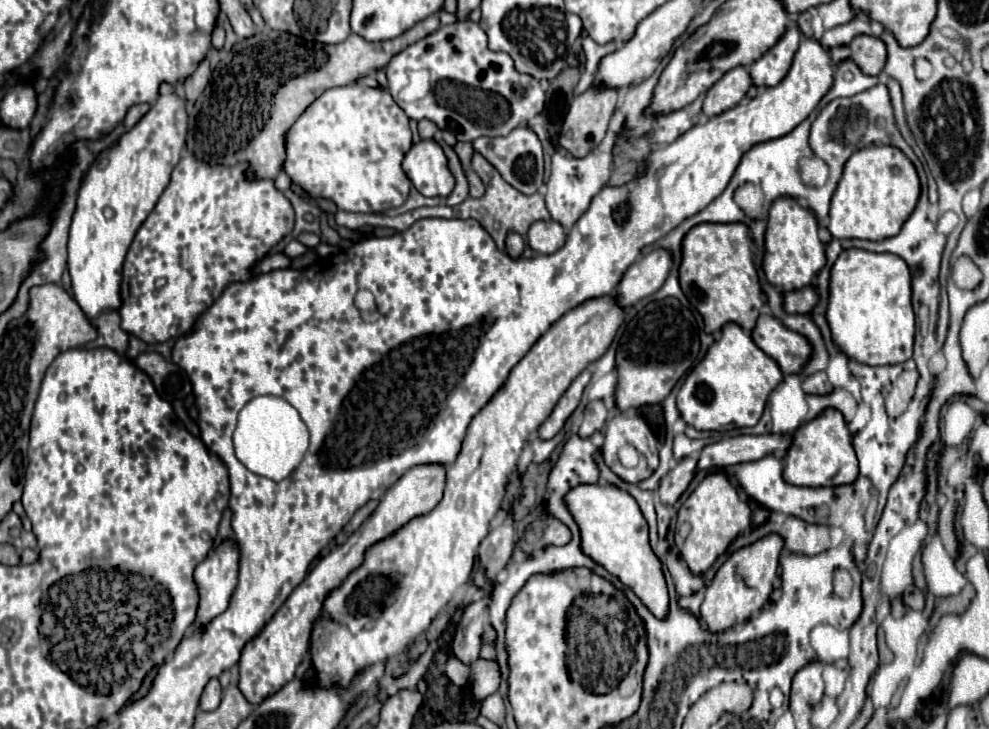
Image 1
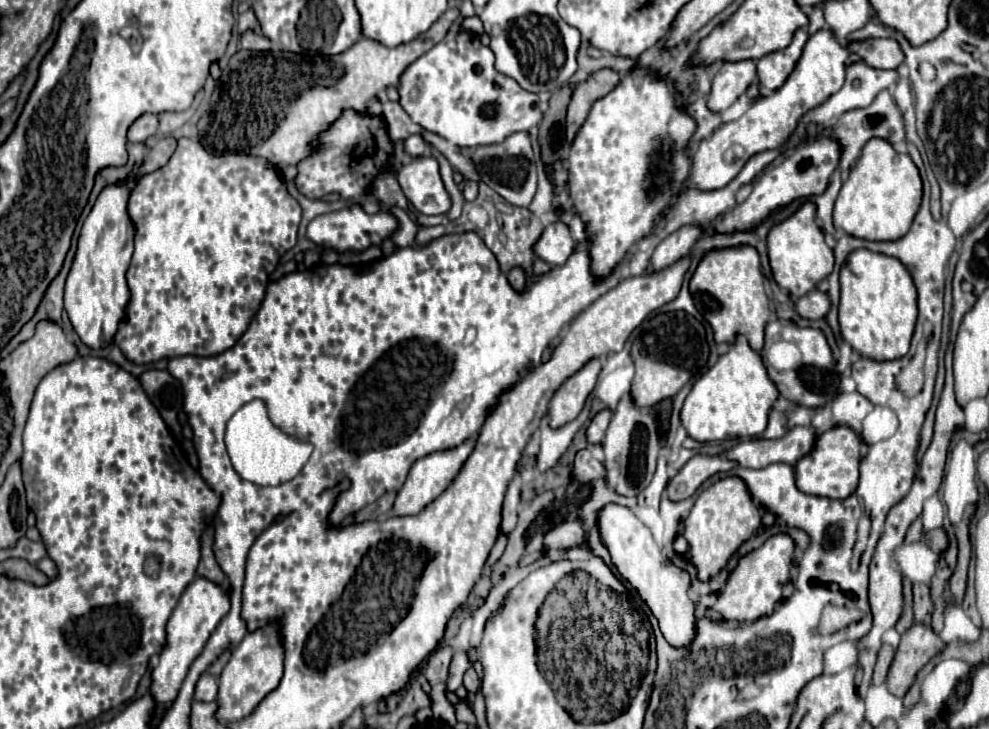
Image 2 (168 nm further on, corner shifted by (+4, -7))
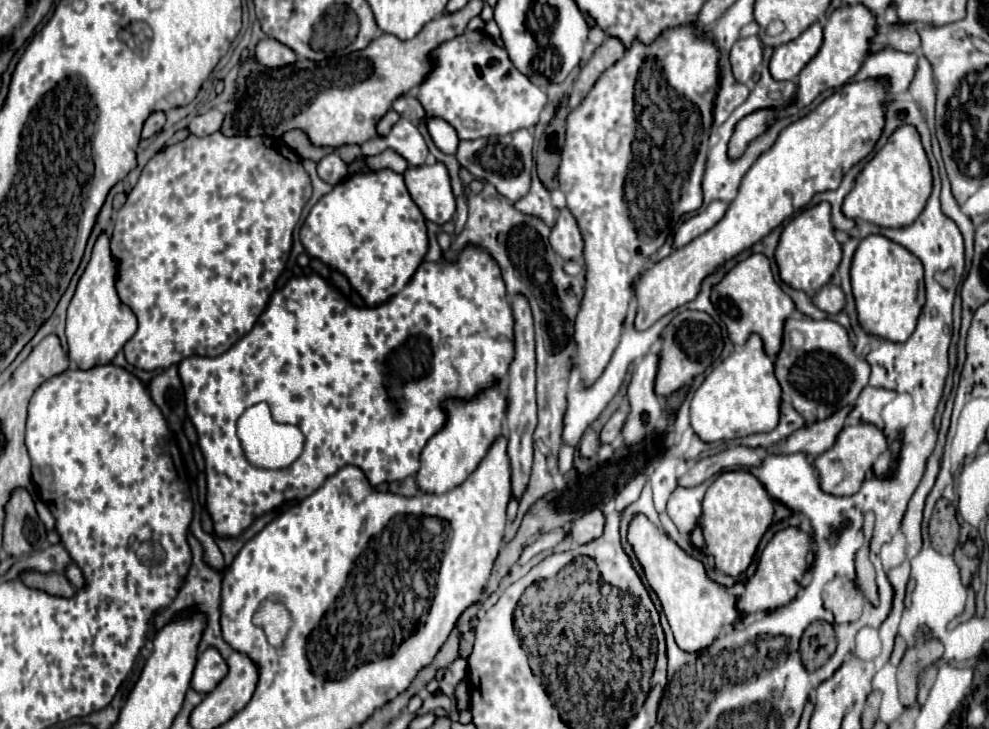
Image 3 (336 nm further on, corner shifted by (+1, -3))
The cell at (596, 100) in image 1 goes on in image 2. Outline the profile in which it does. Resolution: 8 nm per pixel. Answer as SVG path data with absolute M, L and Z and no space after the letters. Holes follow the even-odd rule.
M602 69L602 71L592 73L586 81L582 81L574 87L572 101L568 105L568 119L566 119L566 141L568 141L568 145L574 141L578 129L586 121L590 107L598 99L602 99L602 95L608 95L610 91L614 91L614 87L618 83L620 83L618 73L614 73L610 69Z

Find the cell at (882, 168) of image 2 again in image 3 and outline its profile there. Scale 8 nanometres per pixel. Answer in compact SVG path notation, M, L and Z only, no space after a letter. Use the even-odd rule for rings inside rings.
M903 125L889 137L889 143L879 149L877 155L859 173L851 193L843 201L843 213L849 219L869 221L881 227L907 227L925 209L931 189L931 163L921 145L919 131L913 125Z

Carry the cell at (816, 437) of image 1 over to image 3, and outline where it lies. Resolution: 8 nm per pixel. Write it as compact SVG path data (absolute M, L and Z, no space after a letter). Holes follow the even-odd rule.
M871 423L847 425L839 433L835 445L815 459L815 467L817 467L819 477L821 477L821 487L831 495L853 495L853 493L857 493L861 483L865 481L867 473L871 471L873 463L877 461L877 457L885 449L887 449L887 437L875 425L871 425Z

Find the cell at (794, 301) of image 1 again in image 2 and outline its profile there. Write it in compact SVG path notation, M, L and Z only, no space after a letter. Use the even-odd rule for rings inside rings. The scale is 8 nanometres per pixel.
M814 289L796 301L796 311L804 319L822 319L830 309L830 299L826 293Z

